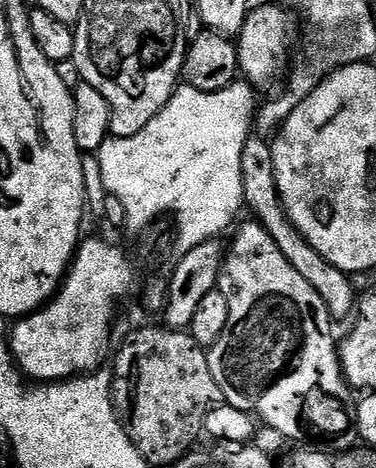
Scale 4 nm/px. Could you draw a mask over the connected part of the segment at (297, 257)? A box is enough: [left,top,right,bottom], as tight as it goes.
[241,136,357,319]

